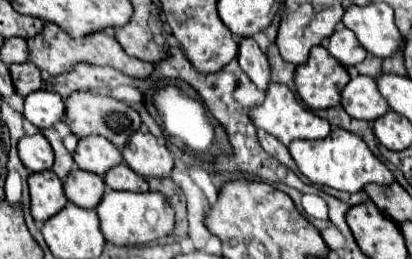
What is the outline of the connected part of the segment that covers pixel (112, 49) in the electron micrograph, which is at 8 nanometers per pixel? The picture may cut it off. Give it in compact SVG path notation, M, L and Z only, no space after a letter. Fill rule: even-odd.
M45 23L43 31L31 39L27 39L29 47L29 63L37 65L47 75L59 75L69 71L77 63L93 63L93 65L109 65L115 67L131 77L149 77L153 73L153 65L139 61L135 57L129 57L119 43L115 43L115 37L109 35L109 31L99 31L99 35L87 35L87 39L71 39L61 27L55 27L55 23Z

